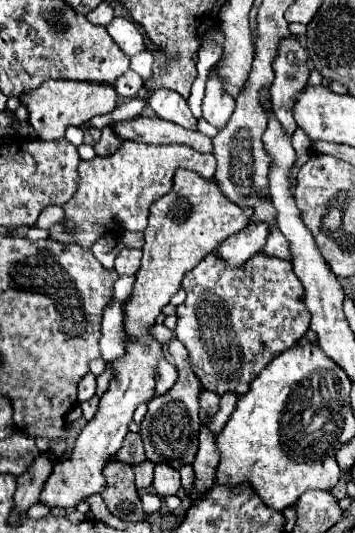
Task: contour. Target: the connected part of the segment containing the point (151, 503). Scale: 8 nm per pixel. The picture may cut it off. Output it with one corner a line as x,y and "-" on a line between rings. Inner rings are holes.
145,493
141,496
143,510
147,514
157,512
161,505
162,499
159,495
153,495
153,493

